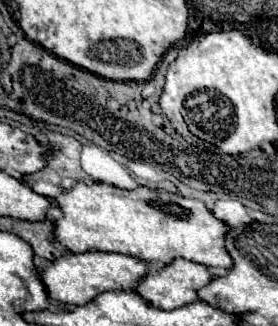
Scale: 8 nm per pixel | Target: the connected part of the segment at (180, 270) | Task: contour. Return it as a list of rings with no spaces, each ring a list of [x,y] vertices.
[[[174,258],[170,264],[152,264],[152,266],[148,266],[146,274],[140,278],[134,292],[138,296],[142,296],[154,308],[174,310],[174,308],[182,308],[182,306],[198,300],[198,296],[194,296],[194,292],[198,292],[198,288],[206,286],[210,282],[210,276],[212,274],[204,264]]]

